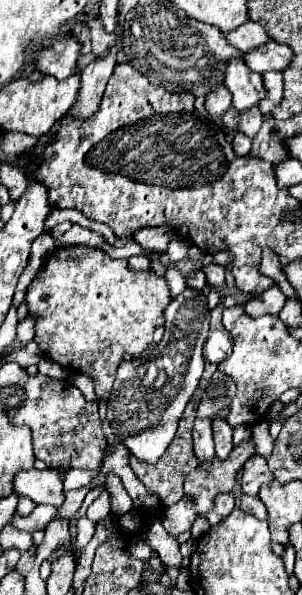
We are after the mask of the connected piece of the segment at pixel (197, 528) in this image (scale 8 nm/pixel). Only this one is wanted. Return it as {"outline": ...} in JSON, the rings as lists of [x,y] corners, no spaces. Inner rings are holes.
{"outline":[[[199,516],[196,518],[192,525],[192,537],[194,537],[195,539],[199,539],[203,537],[210,530],[210,528],[211,527],[208,521],[204,517]]]}

